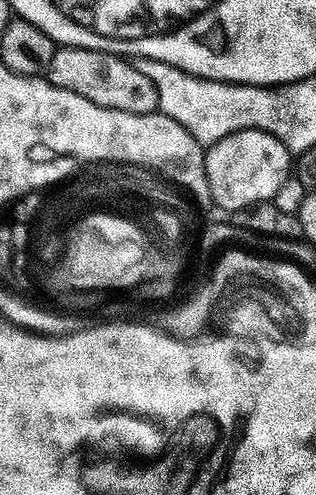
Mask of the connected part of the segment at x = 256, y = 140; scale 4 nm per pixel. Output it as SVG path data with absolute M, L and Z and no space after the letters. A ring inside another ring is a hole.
M244 128L208 145L205 168L214 205L226 214L232 214L240 208L250 208L252 204L272 201L279 186L290 179L291 153L279 138L260 132L258 128Z

